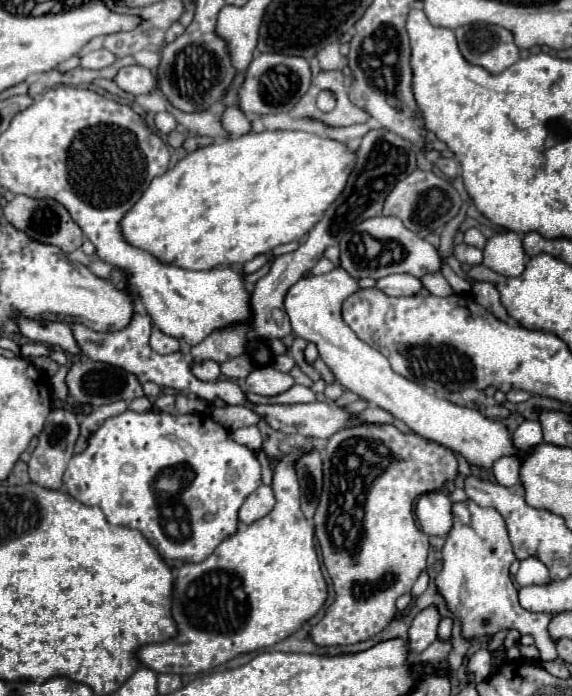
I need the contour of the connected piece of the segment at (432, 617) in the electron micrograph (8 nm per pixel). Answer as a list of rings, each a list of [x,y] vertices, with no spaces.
[[[435,607],[423,609],[409,627],[409,649],[413,653],[425,651],[437,639],[437,625],[441,617]]]

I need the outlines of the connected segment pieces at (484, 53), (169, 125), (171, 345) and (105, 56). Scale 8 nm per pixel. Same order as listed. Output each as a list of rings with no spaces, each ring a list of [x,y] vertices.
[[[463,25],[455,29],[455,37],[463,57],[473,65],[485,67],[489,73],[501,73],[519,59],[513,33],[501,25]]]
[[[163,111],[163,113],[157,113],[155,125],[157,125],[157,129],[159,129],[161,133],[169,133],[169,131],[173,131],[173,129],[177,127],[177,121],[175,121],[175,117],[173,117],[171,113]]]
[[[153,327],[153,335],[151,335],[151,347],[157,351],[157,353],[175,353],[179,351],[179,339],[175,337],[169,337],[165,333],[161,333],[157,327]]]
[[[99,49],[99,51],[89,51],[85,55],[81,55],[81,61],[79,61],[79,67],[83,69],[103,69],[103,67],[109,67],[115,63],[115,55],[109,53],[107,49]]]

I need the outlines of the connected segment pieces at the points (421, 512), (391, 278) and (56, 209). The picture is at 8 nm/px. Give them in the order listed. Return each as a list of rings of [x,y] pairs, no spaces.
[[[433,491],[417,499],[415,515],[427,535],[445,537],[451,531],[451,523],[453,523],[451,507],[453,503],[449,495],[445,495],[443,491]]]
[[[387,275],[383,279],[377,279],[375,287],[383,291],[389,297],[401,297],[401,295],[415,295],[423,289],[421,281],[413,275]]]
[[[17,195],[13,201],[9,201],[3,207],[3,217],[7,223],[11,223],[15,229],[25,231],[31,239],[47,245],[55,245],[65,253],[71,253],[83,245],[83,231],[81,227],[71,219],[69,211],[55,199],[33,199],[27,195]]]

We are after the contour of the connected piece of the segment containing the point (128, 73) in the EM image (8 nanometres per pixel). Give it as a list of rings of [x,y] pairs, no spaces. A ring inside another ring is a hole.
[[[133,65],[133,67],[123,67],[117,77],[115,77],[117,85],[131,93],[131,95],[147,95],[155,89],[157,81],[155,81],[155,75],[145,69],[145,67],[139,67],[139,65]]]

